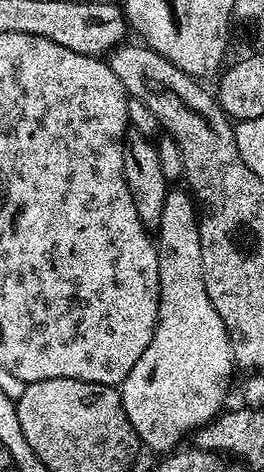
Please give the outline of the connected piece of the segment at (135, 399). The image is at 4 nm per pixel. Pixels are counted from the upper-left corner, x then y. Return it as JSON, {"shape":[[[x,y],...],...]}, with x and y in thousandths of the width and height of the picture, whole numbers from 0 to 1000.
{"shape":[[[644,400],[625,411],[617,460],[606,462],[606,472],[587,483],[587,513],[595,517],[595,542],[602,544],[602,672],[595,674],[595,695],[572,714],[572,731],[557,731],[557,739],[542,739],[542,756],[527,756],[527,765],[511,765],[511,775],[496,780],[496,790],[481,790],[481,799],[451,816],[451,831],[466,867],[477,869],[481,886],[496,892],[496,900],[508,903],[530,936],[553,949],[564,945],[580,956],[640,960],[659,951],[682,949],[712,932],[701,928],[712,922],[720,928],[773,896],[792,896],[811,883],[837,877],[856,860],[852,826],[864,824],[867,809],[883,803],[890,771],[867,716],[860,714],[860,697],[845,689],[845,672],[830,672],[830,663],[814,663],[814,646],[799,646],[799,629],[784,629],[784,604],[769,604],[769,519],[754,519],[746,434],[735,430],[731,415],[712,403],[689,400],[689,405],[670,405],[670,400]]]}

